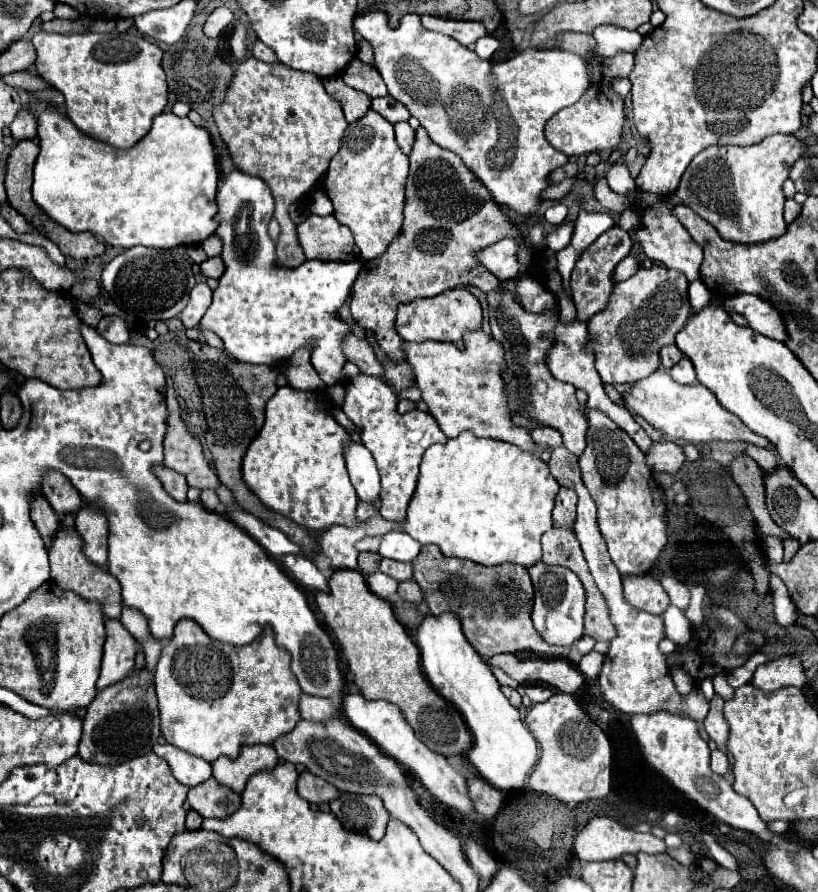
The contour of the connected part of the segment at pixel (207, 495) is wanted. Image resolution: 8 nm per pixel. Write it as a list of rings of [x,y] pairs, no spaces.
[[[204,489],[200,501],[202,501],[202,505],[204,505],[206,509],[210,509],[210,511],[216,511],[216,507],[220,505],[220,499],[218,499],[216,491],[212,491],[212,489]]]

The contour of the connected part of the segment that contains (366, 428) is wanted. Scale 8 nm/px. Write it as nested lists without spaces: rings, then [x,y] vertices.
[[[360,373],[358,377],[346,383],[346,399],[342,411],[354,425],[362,429],[362,443],[372,453],[376,467],[380,471],[382,477],[380,515],[388,521],[404,523],[408,503],[416,489],[420,459],[432,443],[444,443],[446,435],[442,433],[442,429],[438,427],[436,419],[430,413],[412,409],[400,415],[396,411],[396,403],[398,395],[386,383],[382,383],[378,377]]]

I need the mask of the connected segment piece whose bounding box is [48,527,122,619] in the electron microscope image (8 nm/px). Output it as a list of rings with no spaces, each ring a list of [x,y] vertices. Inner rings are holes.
[[[60,527],[48,553],[50,553],[50,579],[58,587],[62,587],[66,591],[74,591],[76,595],[80,595],[86,601],[100,603],[106,619],[120,619],[120,613],[122,613],[122,595],[120,595],[122,587],[120,587],[120,583],[106,569],[86,561],[84,553],[82,553],[82,539],[80,539],[80,535],[76,535],[74,529]]]

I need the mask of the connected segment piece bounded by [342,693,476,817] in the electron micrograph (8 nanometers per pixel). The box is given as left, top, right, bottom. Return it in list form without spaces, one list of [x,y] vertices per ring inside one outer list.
[[[348,693],[342,699],[342,713],[358,731],[362,731],[366,737],[370,737],[386,755],[394,757],[400,765],[410,767],[420,777],[422,785],[438,801],[442,801],[448,807],[454,807],[456,811],[460,811],[466,817],[476,815],[472,799],[468,795],[466,779],[448,763],[448,759],[444,755],[430,751],[422,741],[418,741],[418,737],[414,735],[412,727],[406,723],[406,719],[402,717],[398,707],[394,707],[386,701],[368,701],[360,693]]]

